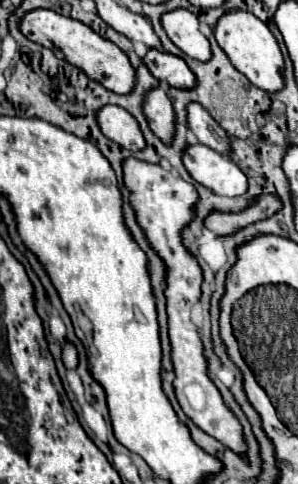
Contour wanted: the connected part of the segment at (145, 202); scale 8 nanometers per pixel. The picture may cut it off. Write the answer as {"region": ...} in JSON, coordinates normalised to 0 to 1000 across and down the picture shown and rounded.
{"region":[[[453,324],[413,329],[413,378],[433,395],[433,419],[453,436],[453,452],[480,473],[500,506],[527,519],[554,548],[554,618],[560,618],[560,663],[567,663],[567,709],[574,709],[574,750],[587,767],[581,804],[614,853],[688,895],[735,907],[782,932],[822,932],[809,907],[809,878],[789,857],[755,841],[742,812],[695,775],[681,713],[661,676],[634,663],[641,634],[668,622],[674,556],[654,531],[607,506],[607,473],[648,448],[648,419],[661,415],[661,395],[641,378],[614,374],[607,362],[554,341],[493,337]]]}

